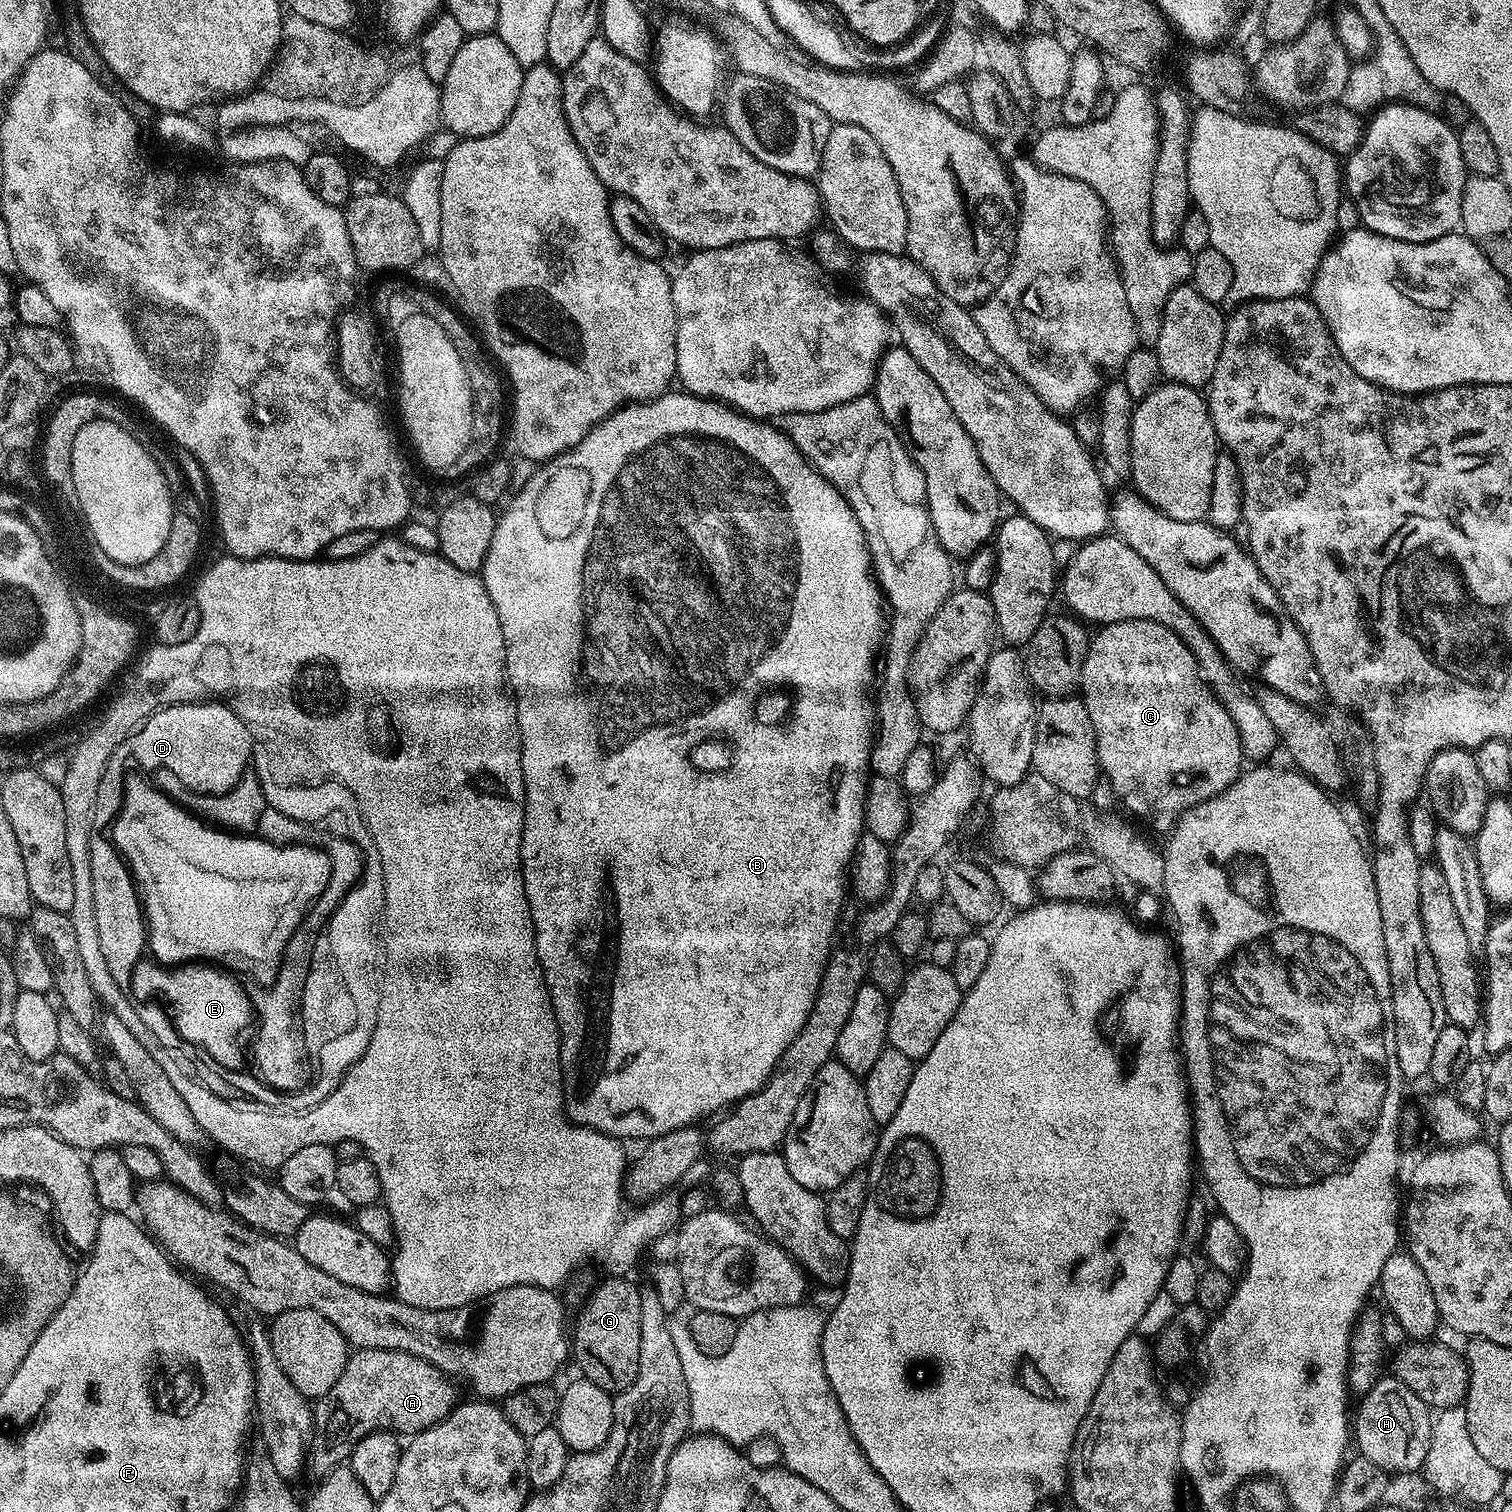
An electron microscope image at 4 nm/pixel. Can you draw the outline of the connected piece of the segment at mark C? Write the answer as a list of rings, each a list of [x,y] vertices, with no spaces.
[[[1123,620],[1103,625],[1097,632],[1100,633],[1089,639],[1088,657],[1084,660],[1084,669],[1080,675],[1078,688],[1081,693],[1084,691],[1082,699],[1086,706],[1086,714],[1090,714],[1090,722],[1094,726],[1100,771],[1110,778],[1111,785],[1116,791],[1116,799],[1121,805],[1124,803],[1134,815],[1149,820],[1161,834],[1167,833],[1172,825],[1179,820],[1181,812],[1187,808],[1193,808],[1195,804],[1201,804],[1204,800],[1209,800],[1211,796],[1225,792],[1236,781],[1242,771],[1240,760],[1245,759],[1244,752],[1240,749],[1238,732],[1234,722],[1226,714],[1226,710],[1216,700],[1216,696],[1209,688],[1204,687],[1196,671],[1194,654],[1190,654],[1186,642],[1182,642],[1182,638],[1178,638],[1178,634],[1174,634],[1174,630],[1149,620]]]

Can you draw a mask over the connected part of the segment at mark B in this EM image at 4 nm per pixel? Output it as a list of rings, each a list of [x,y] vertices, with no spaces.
[[[667,391],[667,392],[665,392],[665,393],[664,393],[664,395],[663,395],[663,396],[657,396],[657,397],[656,397],[656,399],[654,399],[654,400],[650,400],[650,401],[647,401],[647,402],[633,402],[633,403],[630,403],[630,404],[626,404],[626,405],[624,405],[624,407],[623,407],[623,408],[617,408],[617,409],[616,409],[616,411],[615,411],[615,412],[613,412],[613,413],[612,413],[612,415],[611,415],[611,416],[607,416],[607,417],[606,417],[606,419],[605,419],[605,420],[601,420],[601,421],[600,421],[600,423],[599,423],[599,424],[595,424],[595,426],[594,426],[594,427],[593,427],[593,428],[591,428],[591,429],[590,429],[590,431],[588,431],[588,433],[587,433],[587,434],[585,434],[585,436],[584,436],[584,437],[582,437],[582,438],[581,438],[581,440],[579,440],[579,442],[577,442],[577,444],[576,444],[576,445],[575,445],[575,446],[573,446],[573,448],[572,448],[572,449],[570,449],[570,450],[569,450],[569,451],[566,451],[566,452],[562,452],[562,453],[560,453],[560,455],[558,455],[558,456],[553,456],[553,457],[552,457],[552,459],[551,459],[551,460],[549,460],[549,461],[547,461],[547,462],[544,462],[544,463],[541,463],[541,464],[540,464],[540,465],[539,465],[539,467],[537,467],[537,468],[536,468],[536,469],[535,469],[535,472],[534,472],[534,474],[533,474],[533,476],[532,476],[532,477],[531,477],[531,478],[530,478],[530,479],[529,479],[529,481],[528,481],[528,482],[526,482],[526,484],[525,484],[525,485],[524,485],[524,486],[522,486],[522,487],[521,487],[521,488],[520,488],[520,489],[519,489],[519,490],[518,490],[518,491],[517,491],[517,492],[516,492],[516,493],[515,493],[515,495],[517,495],[517,496],[516,496],[516,497],[514,497],[514,498],[513,498],[513,500],[512,500],[512,501],[510,501],[510,500],[511,500],[511,499],[509,499],[509,500],[508,500],[508,501],[507,501],[507,504],[508,504],[508,503],[509,503],[509,504],[508,504],[508,509],[506,509],[506,510],[505,510],[505,512],[504,512],[504,513],[503,513],[503,512],[502,512],[502,511],[501,511],[501,512],[500,512],[500,513],[499,513],[499,516],[498,516],[498,519],[497,519],[497,521],[496,521],[496,529],[495,529],[495,530],[494,530],[494,538],[493,538],[493,539],[492,539],[492,541],[491,541],[491,542],[490,542],[490,550],[489,550],[489,551],[488,551],[488,553],[487,553],[487,554],[486,554],[486,558],[485,558],[485,559],[484,559],[484,567],[483,567],[483,569],[482,569],[482,579],[483,579],[483,582],[484,582],[484,585],[485,585],[485,586],[486,586],[486,590],[487,590],[487,591],[488,591],[488,593],[489,593],[489,594],[490,594],[490,602],[494,602],[494,610],[498,610],[498,622],[502,622],[502,638],[503,638],[503,639],[504,639],[504,645],[505,645],[505,646],[506,646],[506,662],[507,662],[507,663],[508,663],[508,666],[507,666],[507,669],[506,669],[506,684],[507,684],[507,687],[508,687],[508,688],[509,688],[509,689],[510,689],[510,695],[511,695],[511,697],[512,697],[512,699],[513,699],[513,701],[514,701],[514,703],[515,703],[515,706],[516,706],[516,721],[517,721],[517,722],[518,722],[518,730],[519,730],[519,731],[520,731],[520,753],[521,753],[521,754],[522,754],[522,778],[523,778],[523,779],[524,779],[524,829],[523,829],[523,830],[522,830],[522,846],[521,846],[521,847],[520,847],[520,862],[521,862],[521,865],[520,865],[520,869],[521,869],[521,870],[522,870],[522,878],[523,878],[523,879],[524,879],[524,889],[525,889],[525,890],[526,890],[526,898],[527,898],[527,899],[528,899],[528,905],[529,905],[529,906],[530,906],[530,914],[531,914],[531,915],[532,915],[532,921],[533,921],[533,922],[534,922],[534,930],[535,930],[535,931],[536,931],[536,953],[537,953],[537,954],[538,954],[538,962],[539,962],[539,963],[540,963],[540,969],[541,969],[541,970],[542,970],[542,974],[543,974],[543,975],[544,975],[544,985],[546,985],[546,986],[547,986],[547,987],[548,987],[548,993],[549,993],[549,994],[550,994],[550,1002],[551,1002],[551,1003],[552,1003],[552,1009],[553,1009],[553,1010],[554,1010],[554,1014],[555,1014],[555,1015],[556,1015],[556,1021],[557,1021],[557,1022],[558,1022],[558,1030],[559,1030],[559,1031],[560,1031],[560,1064],[561,1064],[561,1066],[563,1066],[563,1068],[564,1068],[564,1107],[565,1107],[565,1109],[566,1109],[566,1111],[567,1111],[567,1113],[568,1113],[568,1118],[569,1118],[569,1120],[571,1120],[571,1121],[572,1121],[572,1123],[574,1123],[574,1124],[584,1124],[584,1125],[585,1125],[585,1126],[587,1126],[587,1128],[592,1128],[592,1129],[593,1129],[593,1130],[595,1130],[595,1131],[596,1131],[596,1132],[605,1132],[605,1133],[606,1133],[606,1135],[607,1135],[607,1136],[614,1136],[614,1137],[616,1137],[616,1139],[617,1139],[617,1140],[619,1140],[619,1141],[621,1141],[621,1142],[629,1142],[629,1141],[628,1141],[628,1140],[642,1140],[642,1142],[649,1142],[649,1141],[651,1141],[651,1140],[654,1140],[654,1139],[657,1139],[657,1138],[659,1138],[659,1136],[662,1136],[662,1135],[666,1135],[666,1134],[670,1134],[670,1132],[671,1132],[671,1131],[677,1131],[677,1130],[679,1130],[679,1129],[680,1129],[680,1128],[687,1128],[687,1127],[689,1127],[689,1126],[696,1126],[696,1125],[699,1125],[699,1124],[700,1124],[700,1123],[701,1123],[701,1122],[700,1122],[700,1121],[699,1121],[699,1120],[704,1120],[704,1119],[706,1119],[706,1118],[707,1118],[707,1116],[708,1116],[708,1115],[710,1115],[710,1114],[711,1114],[711,1112],[716,1112],[716,1111],[718,1111],[718,1110],[719,1110],[719,1108],[724,1108],[724,1107],[725,1107],[725,1108],[724,1108],[724,1109],[727,1109],[727,1108],[728,1108],[728,1107],[729,1107],[729,1106],[735,1106],[735,1105],[737,1105],[737,1104],[739,1104],[739,1103],[740,1103],[740,1101],[742,1101],[742,1100],[744,1100],[744,1099],[745,1099],[745,1098],[747,1098],[747,1097],[748,1097],[748,1096],[752,1096],[752,1095],[753,1095],[753,1094],[754,1094],[754,1093],[755,1093],[755,1092],[756,1092],[756,1091],[758,1091],[758,1089],[759,1089],[759,1088],[760,1088],[760,1087],[762,1087],[762,1085],[763,1085],[763,1084],[764,1084],[764,1083],[765,1083],[765,1082],[767,1082],[767,1081],[768,1081],[768,1079],[770,1079],[770,1078],[771,1078],[771,1077],[772,1077],[772,1071],[774,1071],[774,1070],[775,1070],[775,1069],[776,1069],[776,1063],[777,1063],[777,1062],[778,1062],[778,1061],[779,1061],[779,1060],[780,1060],[780,1059],[781,1059],[781,1058],[782,1058],[782,1054],[783,1054],[783,1053],[784,1053],[784,1052],[785,1052],[785,1051],[786,1051],[786,1050],[787,1050],[787,1048],[788,1048],[788,1047],[789,1047],[789,1046],[790,1046],[790,1042],[794,1042],[794,1038],[798,1038],[798,1034],[799,1034],[799,1033],[800,1033],[800,1031],[801,1031],[801,1030],[802,1030],[802,1026],[806,1026],[806,1018],[810,1018],[810,1010],[811,1010],[811,1009],[812,1009],[812,1007],[813,1007],[813,1006],[814,1006],[814,1002],[815,1002],[815,1001],[816,1001],[816,995],[817,995],[817,994],[818,994],[818,990],[819,990],[819,989],[820,989],[820,983],[821,983],[821,982],[822,982],[822,974],[823,974],[823,973],[824,973],[824,970],[825,970],[825,968],[827,968],[827,967],[828,967],[828,965],[829,965],[829,963],[830,963],[830,957],[831,957],[831,956],[832,956],[832,955],[833,955],[833,952],[834,952],[834,949],[832,949],[832,935],[834,935],[834,934],[835,934],[835,932],[836,932],[836,923],[838,923],[838,922],[839,922],[839,920],[840,920],[840,911],[842,911],[842,910],[843,910],[843,908],[844,908],[844,891],[846,891],[846,890],[847,890],[847,892],[848,892],[848,891],[849,891],[849,888],[850,888],[850,869],[851,869],[851,868],[852,868],[852,867],[853,867],[853,861],[854,861],[854,860],[855,860],[855,858],[856,858],[856,849],[857,849],[857,848],[858,848],[858,846],[859,846],[859,844],[860,844],[860,839],[861,839],[861,837],[862,837],[862,836],[864,836],[864,834],[865,834],[865,832],[866,832],[866,829],[865,829],[865,827],[864,827],[864,803],[865,803],[865,802],[866,802],[866,798],[867,798],[867,797],[868,797],[868,782],[869,782],[869,779],[870,779],[870,772],[869,772],[869,768],[870,768],[870,761],[871,761],[871,759],[872,759],[872,748],[873,748],[873,745],[874,745],[874,721],[875,721],[875,720],[876,720],[876,710],[875,710],[875,707],[874,707],[874,696],[873,696],[873,692],[874,692],[874,680],[873,680],[873,684],[872,684],[872,667],[874,667],[874,666],[875,666],[875,664],[876,664],[876,651],[878,651],[878,650],[879,650],[879,648],[880,648],[880,651],[881,651],[881,648],[882,648],[882,641],[883,641],[883,640],[884,640],[884,639],[885,639],[885,636],[886,636],[886,604],[885,604],[885,601],[884,601],[884,600],[883,600],[883,599],[882,599],[882,589],[881,589],[881,587],[880,587],[880,585],[879,585],[879,583],[878,583],[878,580],[877,580],[877,578],[876,578],[876,576],[875,576],[875,575],[874,575],[874,563],[873,563],[873,560],[872,560],[872,553],[871,553],[871,552],[869,552],[869,551],[868,551],[868,539],[867,539],[867,538],[866,538],[866,537],[864,537],[864,531],[863,531],[863,530],[862,530],[862,526],[861,526],[861,525],[860,525],[860,523],[859,523],[859,522],[858,522],[858,518],[857,518],[857,517],[856,517],[856,512],[855,512],[855,510],[853,510],[853,508],[851,508],[851,506],[849,506],[849,504],[848,504],[848,499],[846,499],[846,497],[845,497],[845,496],[843,496],[843,494],[842,494],[842,493],[840,493],[840,492],[839,492],[839,491],[838,491],[838,490],[837,490],[837,489],[836,489],[836,487],[834,487],[834,485],[832,485],[832,483],[830,483],[830,481],[828,481],[828,480],[827,480],[827,479],[826,479],[826,477],[825,477],[825,476],[824,476],[824,475],[823,475],[823,474],[821,474],[821,472],[818,472],[818,471],[816,471],[816,469],[815,469],[815,468],[813,468],[813,467],[812,467],[812,465],[811,465],[811,464],[809,464],[809,463],[808,463],[808,461],[807,461],[807,460],[805,460],[805,458],[804,458],[804,455],[802,455],[802,453],[800,453],[800,452],[799,452],[799,450],[797,450],[797,448],[796,448],[796,444],[795,444],[795,443],[794,443],[794,442],[793,442],[793,441],[792,441],[792,437],[791,437],[791,435],[789,435],[789,433],[788,433],[788,432],[787,432],[787,431],[784,431],[784,432],[779,432],[779,430],[778,430],[778,429],[776,429],[776,428],[775,428],[775,426],[774,426],[774,425],[772,425],[772,424],[775,424],[775,423],[772,423],[772,422],[765,422],[765,421],[764,421],[764,420],[763,420],[763,419],[760,419],[760,418],[757,418],[757,417],[755,417],[755,416],[746,416],[746,415],[744,415],[744,413],[742,413],[742,412],[738,412],[738,411],[736,411],[736,409],[735,409],[735,408],[733,408],[733,407],[731,407],[731,406],[729,406],[729,405],[727,405],[727,404],[725,404],[725,403],[723,403],[723,402],[721,402],[721,401],[719,401],[719,400],[714,400],[714,399],[711,399],[711,398],[709,398],[709,397],[706,397],[706,396],[694,396],[694,395],[692,395],[692,393],[690,393],[690,392],[685,392],[685,391],[681,391],[681,392],[670,392],[670,391]]]

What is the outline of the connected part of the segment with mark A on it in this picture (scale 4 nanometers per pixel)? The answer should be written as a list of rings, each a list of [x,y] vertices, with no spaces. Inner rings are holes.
[[[357,1348],[349,1355],[342,1375],[325,1396],[314,1404],[314,1427],[307,1463],[323,1478],[334,1468],[341,1467],[351,1457],[354,1446],[366,1434],[391,1430],[397,1434],[415,1434],[446,1419],[458,1403],[456,1388],[451,1379],[439,1372],[430,1362],[414,1354],[381,1348]]]

